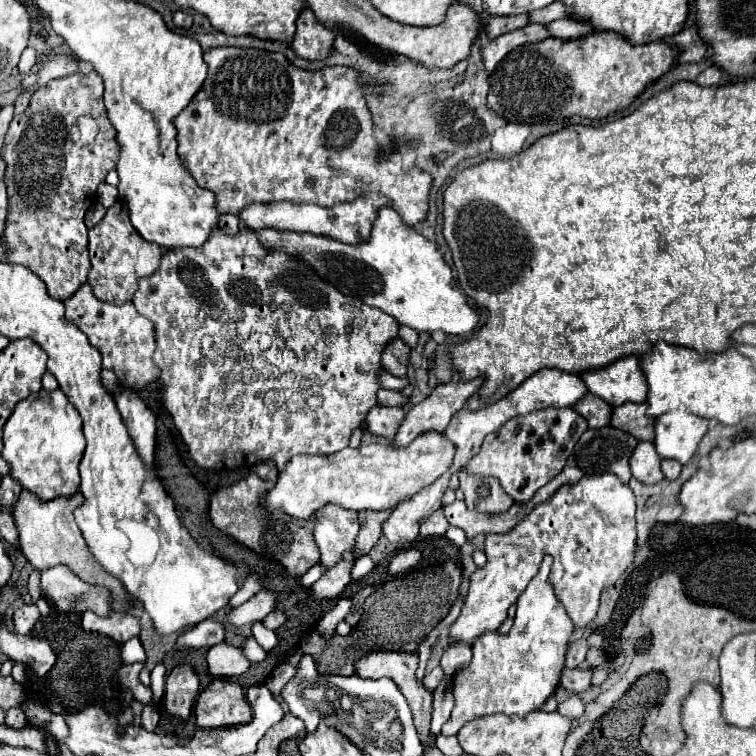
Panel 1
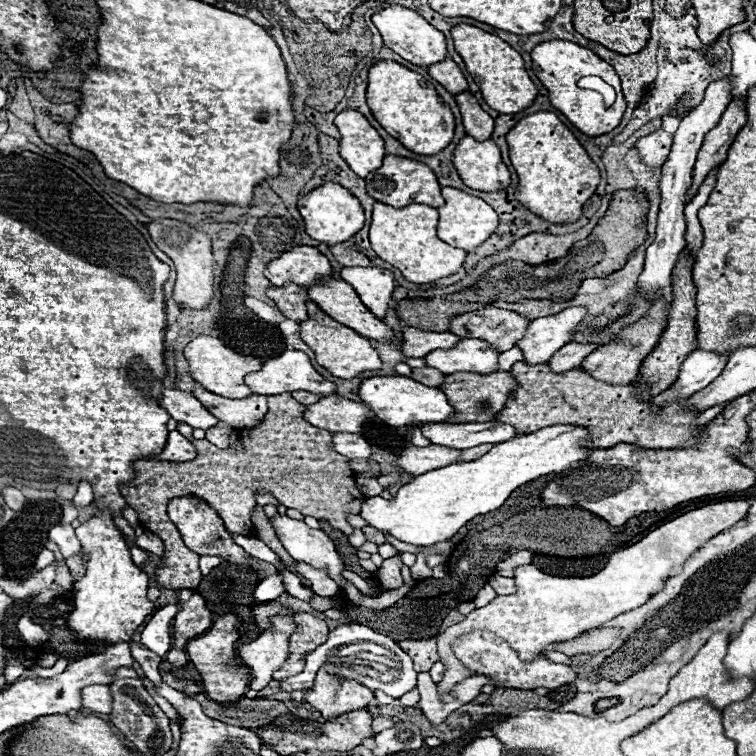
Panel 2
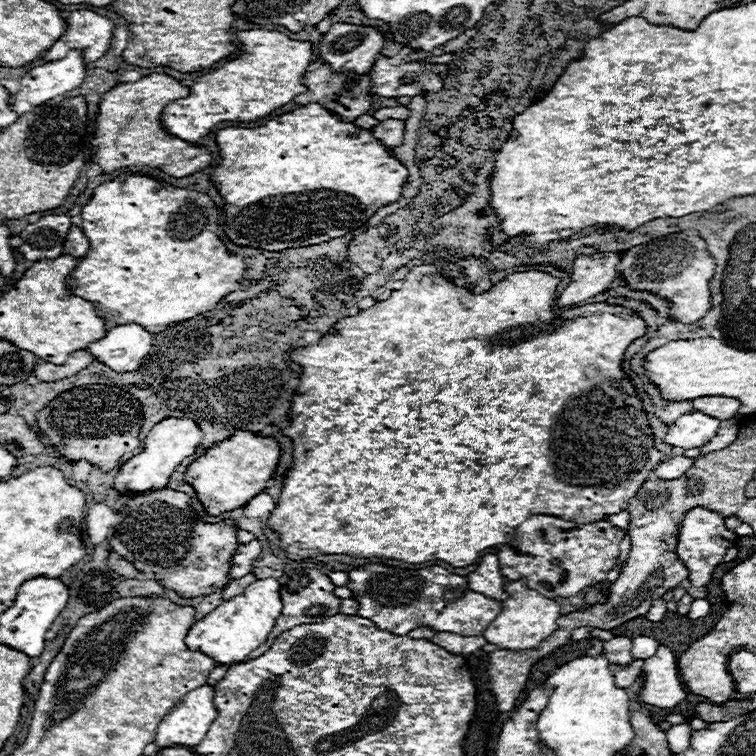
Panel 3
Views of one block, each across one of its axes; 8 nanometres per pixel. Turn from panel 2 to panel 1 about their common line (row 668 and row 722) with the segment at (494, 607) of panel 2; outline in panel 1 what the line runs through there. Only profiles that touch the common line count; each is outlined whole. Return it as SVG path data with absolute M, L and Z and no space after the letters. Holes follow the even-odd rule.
M546 556L538 574L518 596L518 610L510 632L500 634L494 630L480 634L472 644L472 662L452 676L454 708L450 720L442 726L444 736L454 736L470 720L488 714L502 712L524 716L526 712L538 710L554 694L564 668L564 654L574 624L550 584L550 566L552 556Z

